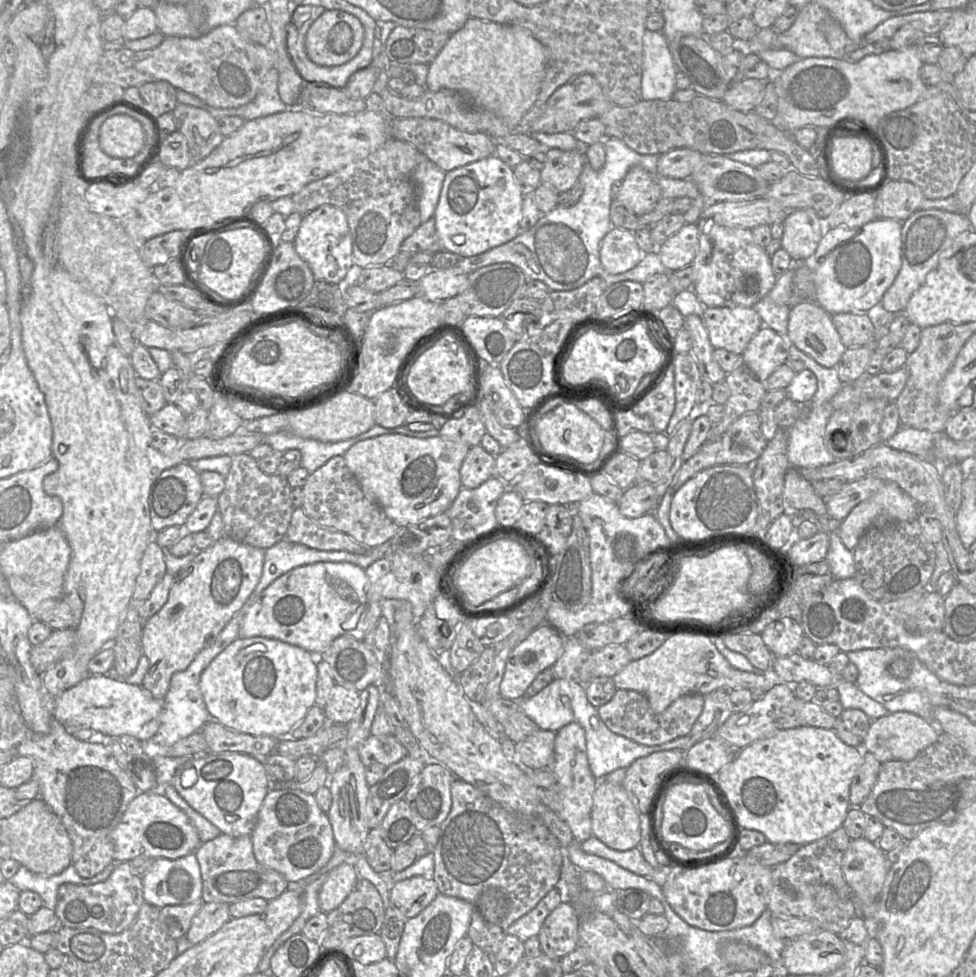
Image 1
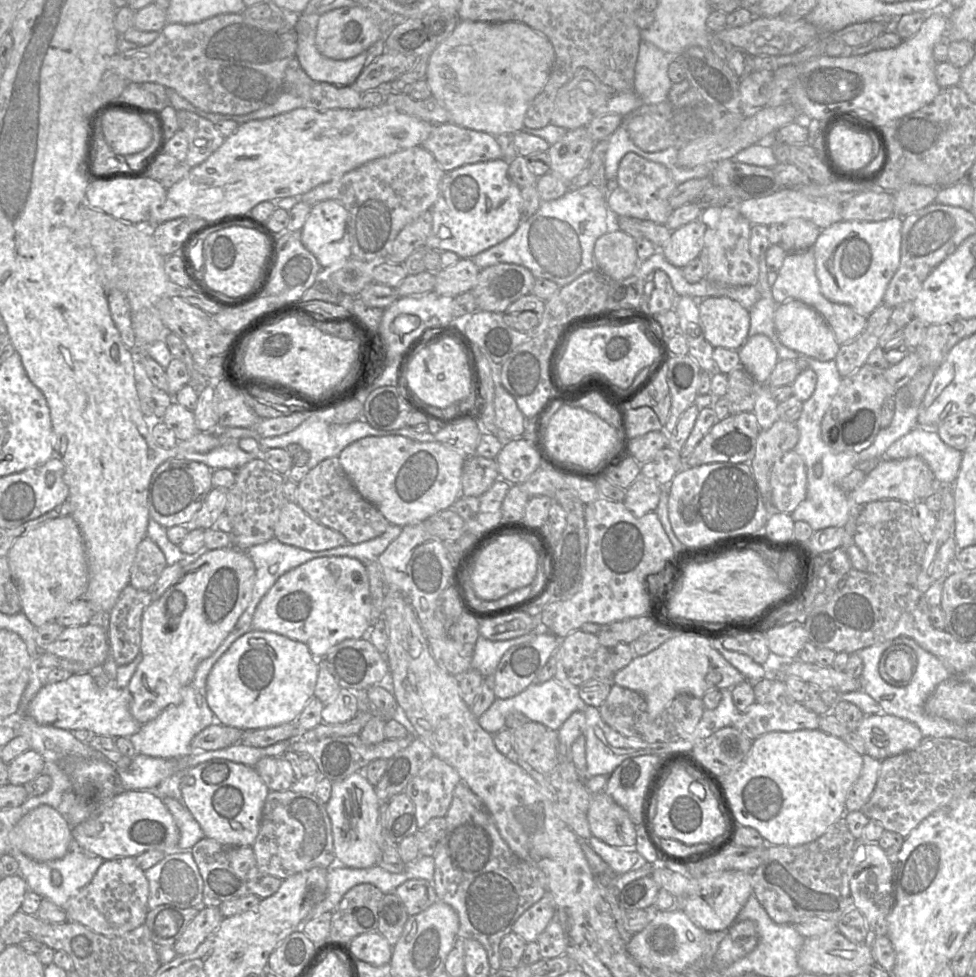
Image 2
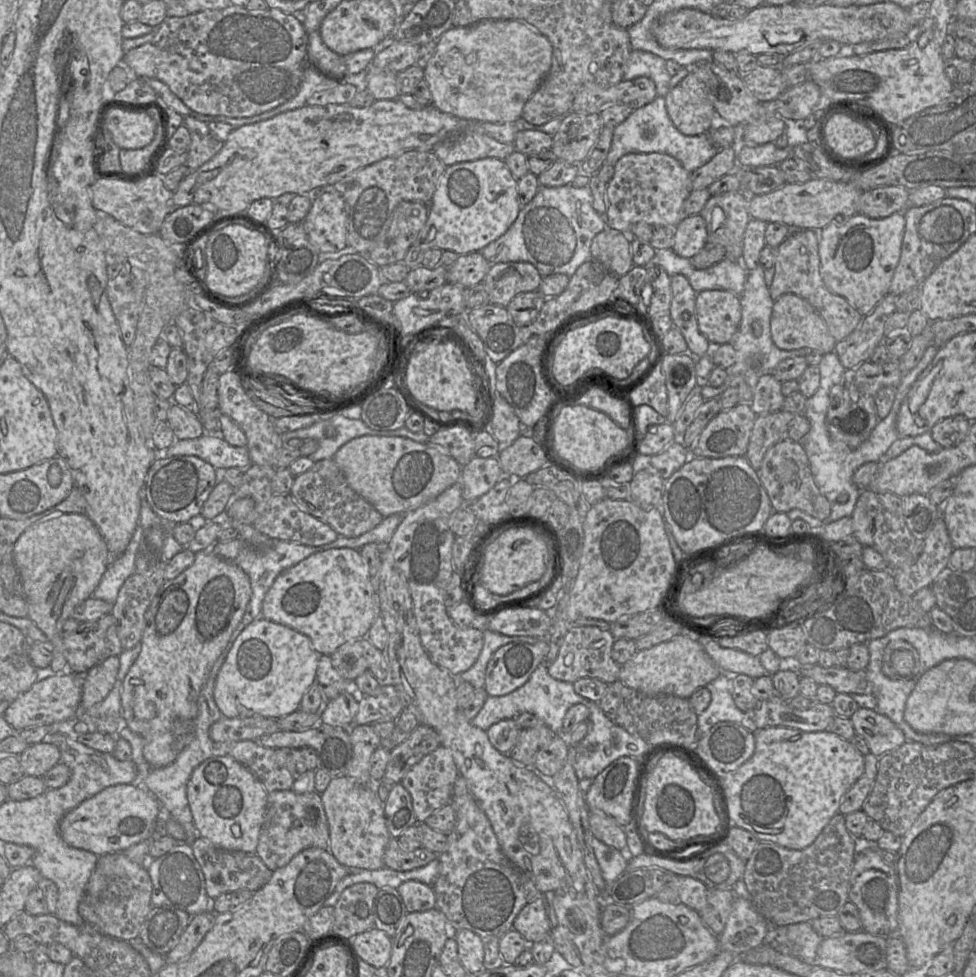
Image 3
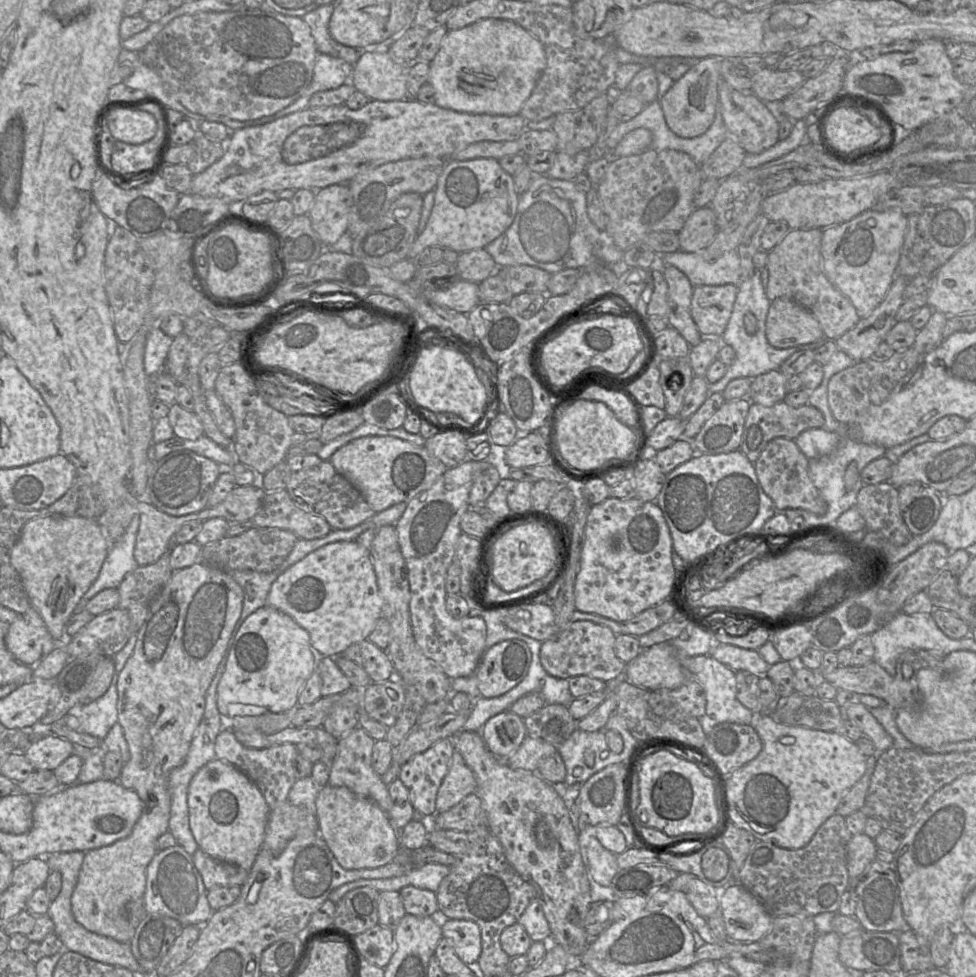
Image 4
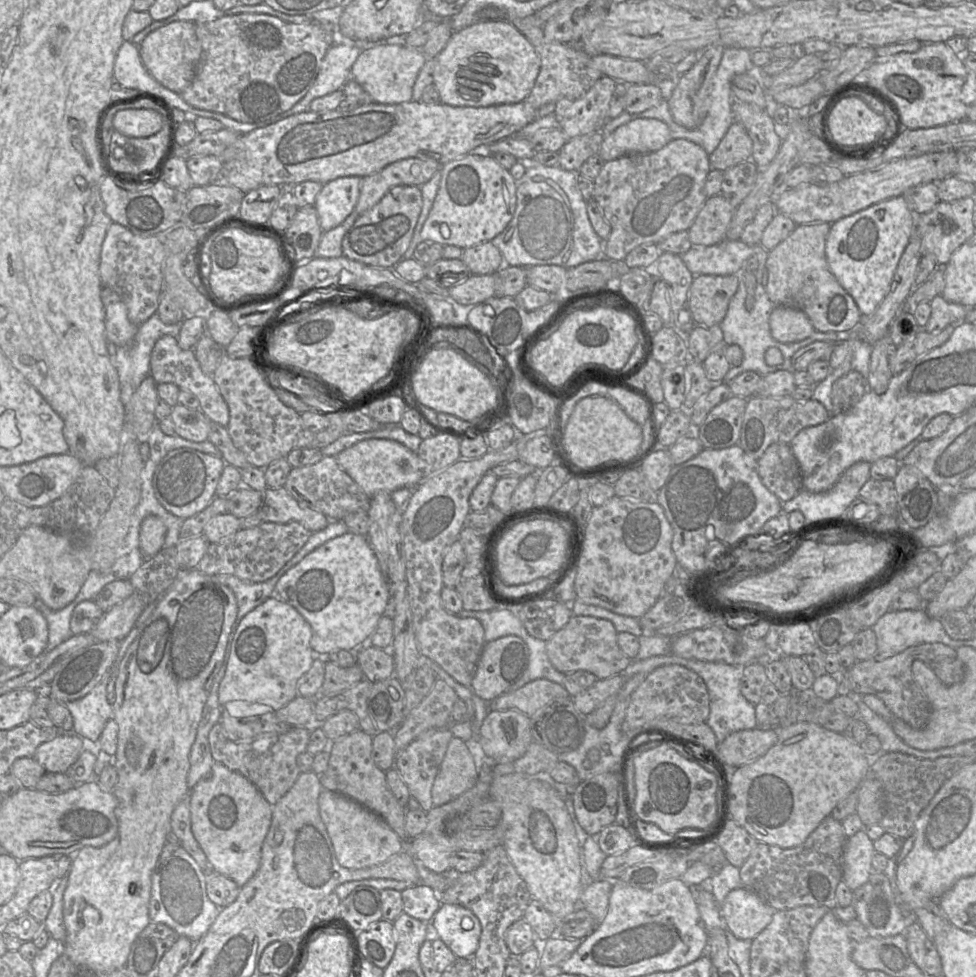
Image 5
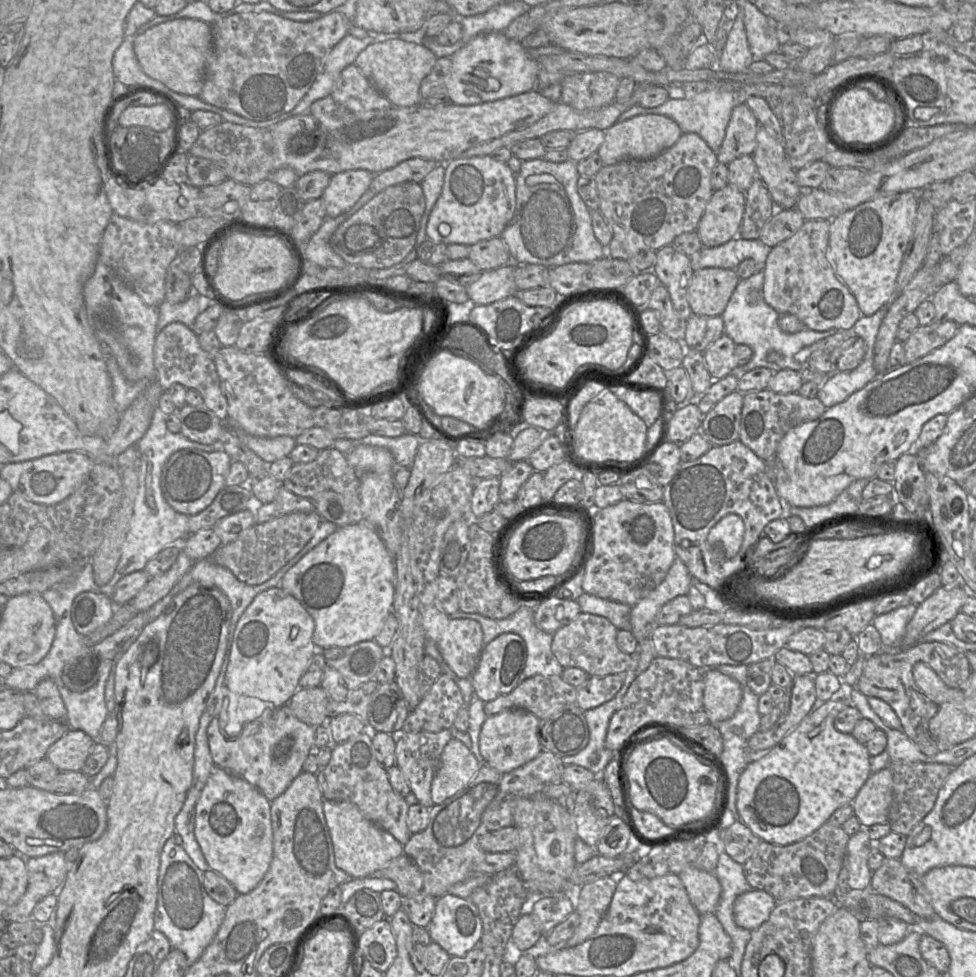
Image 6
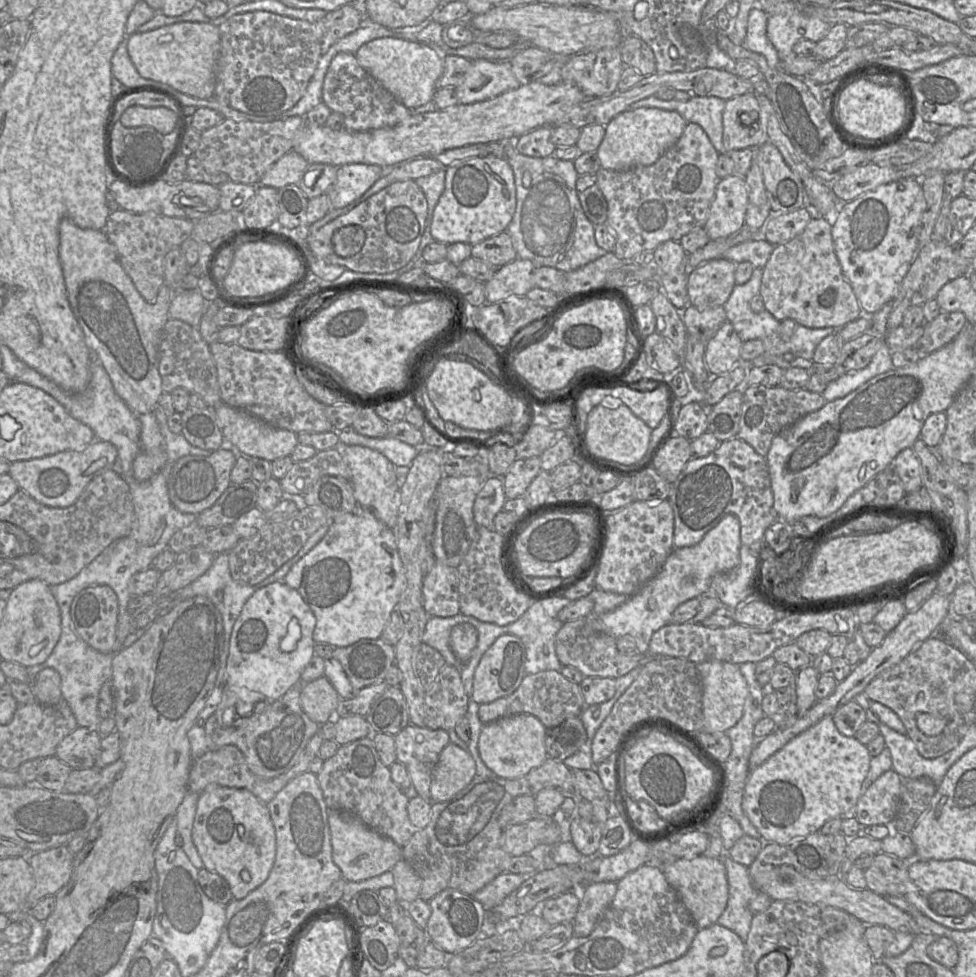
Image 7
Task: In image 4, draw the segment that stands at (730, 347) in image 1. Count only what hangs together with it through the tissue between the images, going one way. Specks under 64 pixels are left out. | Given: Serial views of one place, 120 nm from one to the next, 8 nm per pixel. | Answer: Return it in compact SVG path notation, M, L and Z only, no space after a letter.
M701 285L694 287L691 315L704 337L722 337L731 317L738 286Z

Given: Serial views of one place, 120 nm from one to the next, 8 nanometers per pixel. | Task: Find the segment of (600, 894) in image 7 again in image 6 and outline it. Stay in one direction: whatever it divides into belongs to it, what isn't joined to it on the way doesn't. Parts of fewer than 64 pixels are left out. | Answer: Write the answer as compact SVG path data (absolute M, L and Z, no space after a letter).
M613 873L608 877L600 878L593 882L587 883L581 887L578 905L575 909L575 912L579 914L579 918L580 918L579 926L570 939L559 945L554 945L552 946L552 948L560 949L560 948L569 948L569 947L577 946L583 943L585 940L587 940L595 932L600 921L602 920L605 913L607 912L612 897L615 893L617 887L616 876L618 874L621 873Z

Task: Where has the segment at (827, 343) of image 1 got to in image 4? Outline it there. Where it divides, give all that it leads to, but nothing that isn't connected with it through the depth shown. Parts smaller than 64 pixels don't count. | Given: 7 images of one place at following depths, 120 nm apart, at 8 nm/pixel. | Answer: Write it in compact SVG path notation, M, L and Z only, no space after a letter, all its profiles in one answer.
M777 298L771 302L766 336L773 347L780 349L826 339L816 317L789 298Z

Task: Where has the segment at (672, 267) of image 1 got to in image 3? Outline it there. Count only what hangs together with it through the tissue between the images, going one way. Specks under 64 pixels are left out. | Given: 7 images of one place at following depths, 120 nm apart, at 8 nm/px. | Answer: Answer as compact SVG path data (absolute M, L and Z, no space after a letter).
M700 214L685 217L675 227L675 239L672 250L679 256L691 259L708 242L706 222Z

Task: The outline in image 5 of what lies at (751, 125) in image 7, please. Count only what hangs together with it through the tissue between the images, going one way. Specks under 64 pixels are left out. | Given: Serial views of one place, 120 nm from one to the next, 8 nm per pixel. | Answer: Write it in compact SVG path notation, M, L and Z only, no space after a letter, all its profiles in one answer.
M734 121L726 135L710 155L711 169L725 171L747 160L751 160L753 142L745 127Z

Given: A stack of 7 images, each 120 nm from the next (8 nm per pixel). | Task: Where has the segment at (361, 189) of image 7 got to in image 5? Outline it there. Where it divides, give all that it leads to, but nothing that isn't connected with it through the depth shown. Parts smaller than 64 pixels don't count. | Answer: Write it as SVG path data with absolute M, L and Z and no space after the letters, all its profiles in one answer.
M341 177L322 186L314 207L323 232L340 225L354 210L360 195L362 178Z

